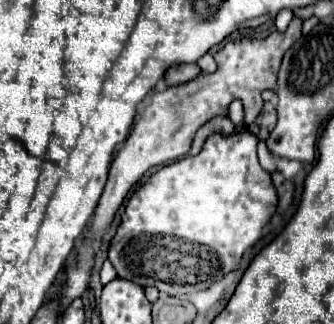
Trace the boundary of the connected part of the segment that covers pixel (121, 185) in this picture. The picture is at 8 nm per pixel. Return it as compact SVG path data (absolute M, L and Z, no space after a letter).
M292 18L290 22L290 28L286 32L278 32L274 30L268 38L264 40L250 40L250 38L242 38L242 40L232 40L232 42L226 42L222 50L218 50L214 54L214 60L218 64L218 70L214 74L200 74L198 78L182 84L182 86L174 86L174 88L166 88L164 92L154 92L152 94L152 100L150 104L144 108L144 112L136 118L134 122L134 128L130 132L130 136L124 140L124 144L120 146L120 150L116 152L116 158L112 160L112 166L110 166L110 176L108 176L108 182L106 182L106 188L104 188L104 194L100 196L100 202L98 202L98 208L94 212L94 222L90 226L90 230L86 232L84 240L80 240L78 248L76 248L76 254L74 254L74 264L68 266L64 270L64 284L60 286L60 306L66 308L74 298L82 296L86 290L88 290L88 282L90 282L90 270L92 270L92 262L94 262L94 246L96 242L100 244L102 236L104 236L104 230L110 226L118 206L122 204L122 200L126 198L128 190L154 166L158 164L166 164L166 162L172 162L172 160L178 160L182 156L188 154L190 150L190 144L194 140L194 134L200 126L204 126L208 120L212 120L214 116L224 116L228 114L228 106L232 100L242 100L244 104L244 110L248 110L248 124L252 124L256 120L256 116L260 114L262 110L262 90L274 90L276 88L276 76L278 76L278 70L280 70L280 62L282 62L282 56L284 52L302 36L302 18Z

